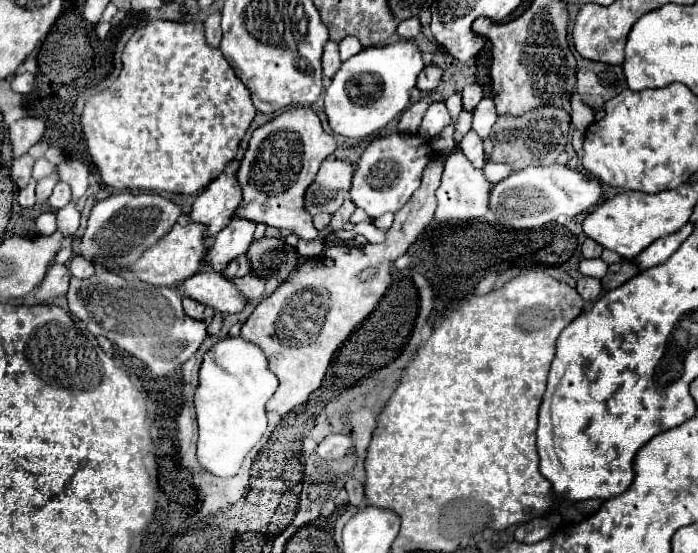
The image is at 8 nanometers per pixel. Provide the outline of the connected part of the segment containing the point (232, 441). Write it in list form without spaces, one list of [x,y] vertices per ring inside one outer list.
[[[240,336],[222,338],[204,354],[198,388],[194,392],[194,406],[200,426],[198,458],[206,472],[230,478],[240,470],[246,448],[252,450],[264,436],[264,406],[276,388],[278,378],[268,370],[264,352]]]

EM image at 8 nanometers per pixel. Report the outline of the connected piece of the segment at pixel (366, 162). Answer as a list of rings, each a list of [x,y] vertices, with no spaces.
[[[390,134],[376,138],[370,142],[360,156],[354,178],[352,178],[352,188],[350,188],[350,198],[352,202],[362,208],[368,216],[378,218],[386,212],[396,212],[400,210],[408,198],[414,194],[414,190],[420,186],[422,172],[426,164],[430,162],[432,150],[426,140],[410,134]]]

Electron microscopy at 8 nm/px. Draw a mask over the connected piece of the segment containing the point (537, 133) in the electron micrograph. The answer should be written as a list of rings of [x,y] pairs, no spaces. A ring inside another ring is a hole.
[[[556,106],[536,108],[520,118],[498,116],[498,122],[490,132],[490,140],[494,142],[490,162],[508,164],[512,170],[520,170],[526,166],[554,164],[556,156],[564,150],[568,142],[568,134],[570,134],[570,114]]]

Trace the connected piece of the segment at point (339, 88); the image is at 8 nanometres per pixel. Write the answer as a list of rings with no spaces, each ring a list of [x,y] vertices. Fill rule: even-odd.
[[[414,42],[364,48],[342,64],[332,78],[332,84],[326,88],[324,110],[330,128],[346,138],[366,138],[384,128],[408,106],[410,90],[416,86],[416,78],[422,68],[422,52]]]

